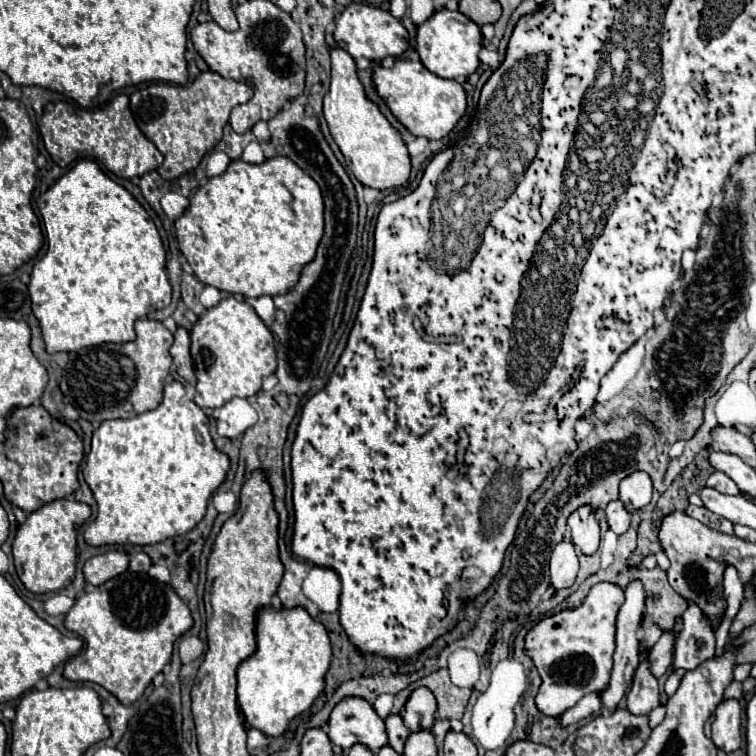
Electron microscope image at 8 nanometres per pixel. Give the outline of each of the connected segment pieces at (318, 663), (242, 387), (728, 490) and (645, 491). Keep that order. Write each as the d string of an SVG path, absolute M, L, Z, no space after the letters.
M262 609L256 637L256 653L238 667L236 701L246 729L258 729L264 737L280 737L292 719L308 711L322 693L332 647L324 625L314 621L304 609Z
M234 297L222 299L196 321L192 333L192 359L198 377L194 401L202 409L222 407L232 397L252 397L260 391L264 377L276 371L274 337L256 311Z
M714 471L714 473L706 479L706 487L716 489L716 491L720 491L720 493L724 493L724 495L738 495L738 493L740 493L740 491L736 489L736 483L734 483L730 477L724 477L724 473L720 473L720 471Z
M632 473L620 483L620 501L624 503L626 511L632 515L644 509L652 499L652 481L646 473Z

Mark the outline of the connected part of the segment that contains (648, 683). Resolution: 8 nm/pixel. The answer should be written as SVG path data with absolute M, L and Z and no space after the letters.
M644 661L638 665L632 689L628 691L628 711L632 715L648 715L658 705L660 705L658 683L652 677L652 673L648 673L648 663Z

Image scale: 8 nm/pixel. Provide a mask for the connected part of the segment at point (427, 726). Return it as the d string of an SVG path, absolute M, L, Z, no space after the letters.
M416 689L406 703L402 719L404 725L412 733L416 733L416 731L430 731L436 719L434 715L436 715L436 699L432 697L432 693L428 693L428 689Z

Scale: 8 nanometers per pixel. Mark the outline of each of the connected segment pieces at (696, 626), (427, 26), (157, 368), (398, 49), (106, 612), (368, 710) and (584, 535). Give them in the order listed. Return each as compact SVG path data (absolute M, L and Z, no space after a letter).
M688 605L684 617L682 617L682 631L676 641L674 649L674 663L672 669L684 669L692 671L704 661L714 657L714 633L708 629L708 621L700 617L700 609L696 605Z
M440 9L426 23L418 27L416 51L424 67L442 79L464 81L468 75L472 75L480 65L480 59L478 59L480 49L482 49L480 25L476 25L472 19L468 19L460 11Z
M146 317L138 319L134 327L136 327L134 341L122 345L106 343L72 353L62 373L60 389L66 401L80 413L82 419L88 419L94 425L108 419L120 419L122 411L138 415L156 409L162 401L164 381L172 365L172 357L168 351L174 343L174 335L160 321L152 321Z
M352 1L342 15L336 19L334 39L338 47L348 51L352 57L364 57L370 61L382 61L384 57L398 57L408 49L408 31L404 25L390 15L390 11L378 9L374 5L366 5L360 1Z
M124 571L122 575L88 589L76 599L66 615L66 629L84 641L82 653L66 661L64 677L70 681L92 681L106 687L120 703L132 705L172 657L174 641L192 627L188 605L176 591L148 573Z
M348 697L348 701L340 701L340 705L334 707L328 721L328 737L342 749L362 743L376 753L388 745L384 721L376 715L372 705L360 701L360 697Z
M580 507L568 519L570 541L580 555L594 555L600 545L600 527L596 513L588 507Z

